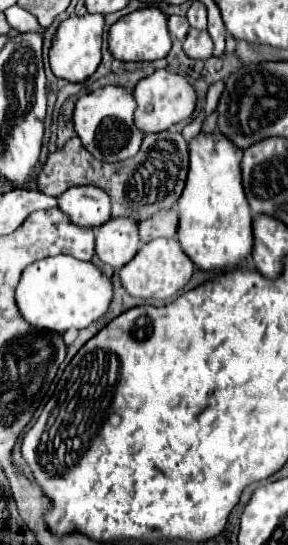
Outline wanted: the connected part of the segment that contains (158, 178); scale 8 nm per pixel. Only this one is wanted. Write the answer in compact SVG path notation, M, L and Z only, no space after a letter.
M158 132L158 134L146 134L140 152L134 158L106 164L96 160L78 140L78 136L70 138L60 150L48 156L40 176L38 176L38 188L48 196L58 196L66 188L72 186L96 186L102 188L110 200L112 200L112 216L126 216L136 222L142 222L156 212L170 210L186 184L188 174L188 144L182 138L180 132Z

